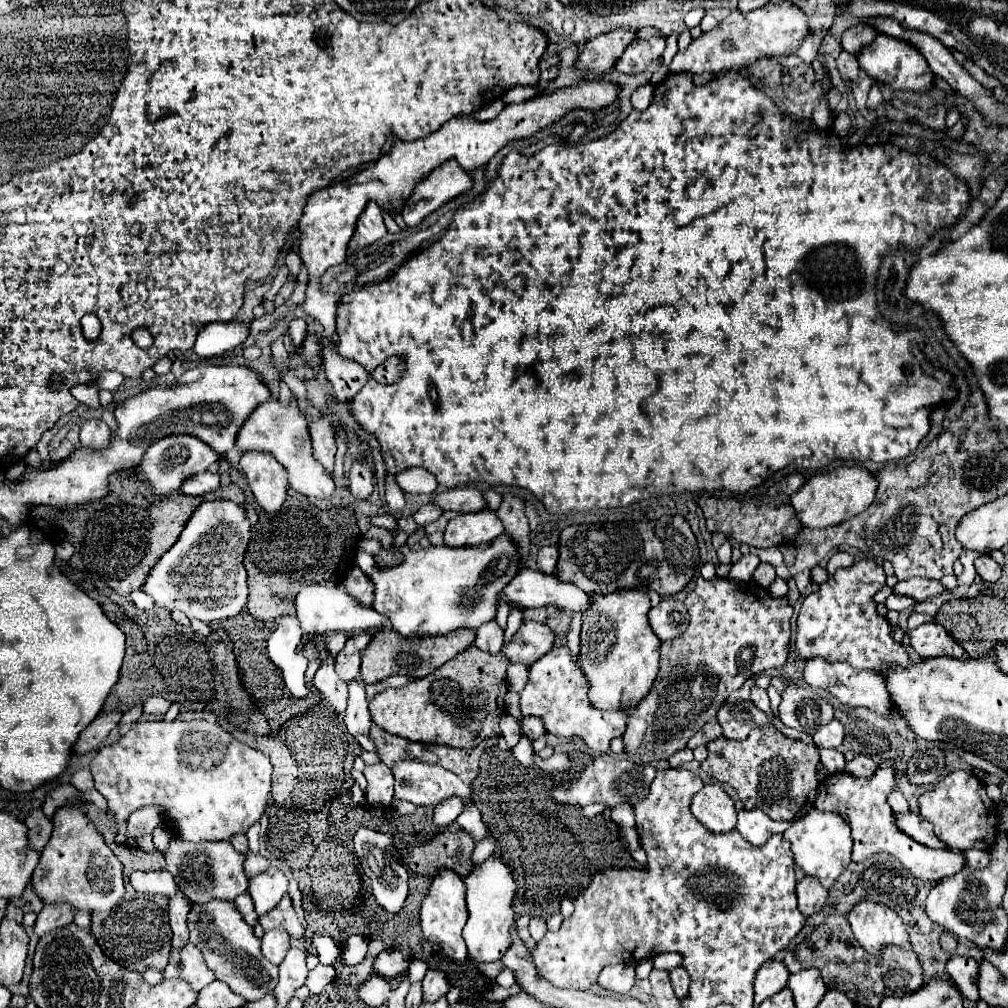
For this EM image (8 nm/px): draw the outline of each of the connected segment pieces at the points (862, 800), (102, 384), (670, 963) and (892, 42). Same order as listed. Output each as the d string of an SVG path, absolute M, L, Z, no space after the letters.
M885 760L879 764L877 772L871 778L853 778L847 772L835 772L833 776L825 776L817 786L817 810L841 812L853 830L853 862L863 862L873 854L887 852L895 860L899 860L913 876L925 882L939 882L941 878L955 874L965 866L963 854L953 850L933 850L913 842L913 838L905 836L903 830L897 830L895 814L887 804L887 796L897 790L897 770L893 760Z
M103 372L99 378L97 378L97 386L103 390L103 388L107 388L107 390L117 390L121 384L123 384L123 380L125 380L125 376L123 374L119 374L119 372Z
M659 954L653 958L653 966L657 970L671 970L681 966L681 956L679 954Z
M879 34L871 44L863 46L859 50L857 64L873 80L889 86L891 90L909 90L909 92L917 92L917 94L925 94L925 92L933 90L935 74L929 70L929 64L925 62L923 54L911 42L905 42L901 38L893 38L889 34Z

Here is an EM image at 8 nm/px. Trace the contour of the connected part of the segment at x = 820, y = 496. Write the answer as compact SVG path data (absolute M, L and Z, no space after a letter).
M839 466L831 472L821 472L811 476L791 498L799 520L807 528L827 528L851 520L861 514L875 498L877 480L861 466Z

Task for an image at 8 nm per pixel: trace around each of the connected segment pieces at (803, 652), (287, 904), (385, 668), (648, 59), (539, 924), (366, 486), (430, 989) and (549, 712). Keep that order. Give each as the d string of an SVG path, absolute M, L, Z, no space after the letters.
M859 560L849 568L837 570L833 576L829 576L827 582L819 586L817 592L811 592L799 610L797 616L797 638L795 638L795 654L799 660L807 662L809 658L821 656L827 662L847 662L853 668L865 668L882 672L893 666L909 666L909 656L905 648L891 638L891 626L889 622L877 614L877 606L873 596L885 586L885 570L875 560Z
M285 896L277 908L273 908L271 912L267 912L265 916L259 918L259 924L265 928L265 930L273 930L273 928L283 928L293 940L301 940L303 934L305 934L305 928L301 926L295 910L293 910L293 904L291 904L291 898Z
M381 630L373 636L371 644L367 646L369 650L363 652L363 682L365 684L375 684L381 682L393 674L407 674L411 678L423 678L427 674L431 674L433 670L437 670L439 666L443 666L445 662L449 662L451 658L455 658L457 654L461 654L465 648L469 648L475 640L475 632L473 630L455 630L451 634L445 636L425 636L425 638L409 638L409 642L395 634L393 630Z
M649 26L637 30L637 38L625 48L623 56L617 60L615 70L623 74L641 74L651 62L655 62L665 50L665 36Z
M531 918L528 927L530 935L533 936L535 942L539 942L547 932L547 924L543 918Z
M353 464L349 474L349 490L357 500L367 500L373 492L373 468L369 464Z
M429 968L423 978L423 1002L435 1002L445 996L449 990L449 982L441 970Z
M567 646L553 648L543 658L539 658L533 666L529 666L529 682L521 692L521 712L523 716L539 716L547 732L557 736L581 736L585 744L603 754L609 750L609 742L615 736L623 736L627 724L627 712L603 712L589 706L587 698L587 682L577 662L573 662Z

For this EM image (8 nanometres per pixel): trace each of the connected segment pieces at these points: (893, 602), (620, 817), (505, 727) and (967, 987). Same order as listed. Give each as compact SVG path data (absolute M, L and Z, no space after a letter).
M891 594L885 604L887 604L889 610L901 612L901 610L905 610L905 608L909 608L909 606L915 606L915 600L909 598L909 596L903 596L903 594Z
M617 806L611 810L611 818L621 826L621 828L629 828L629 826L635 826L635 818L633 818L633 808L631 806Z
M503 716L499 720L499 726L501 726L501 734L503 734L507 746L515 748L515 744L519 742L519 724L511 716Z
M951 956L947 962L947 974L953 978L953 982L959 986L959 990L969 1000L979 998L979 994L977 994L977 970L979 970L979 964L967 956Z

